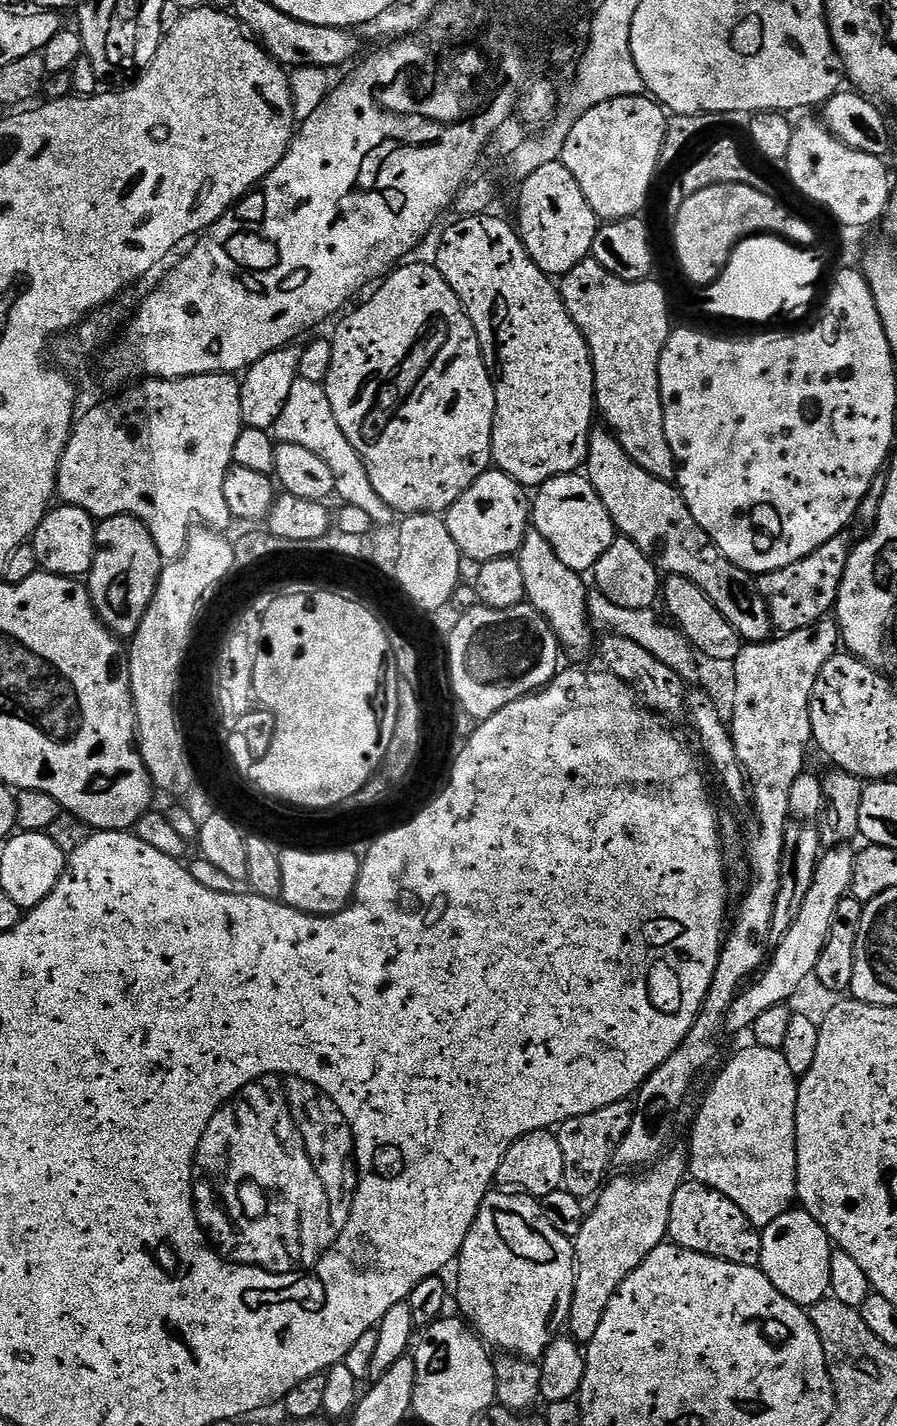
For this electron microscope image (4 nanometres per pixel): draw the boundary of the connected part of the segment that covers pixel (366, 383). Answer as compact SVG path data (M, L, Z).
M408 262L403 266L397 267L375 289L377 292L361 308L354 309L337 326L330 338L332 341L331 349L333 351L330 371L323 382L324 389L326 390L326 398L330 398L330 406L334 410L334 418L338 418L338 426L342 426L342 432L346 435L347 441L354 446L354 450L363 458L363 464L366 466L367 474L370 477L370 484L374 488L375 493L387 505L391 506L393 513L400 516L420 514L422 512L447 513L448 508L470 488L473 482L481 474L489 471L492 464L491 440L496 408L494 381L484 362L478 334L475 332L475 328L471 324L471 320L458 298L458 294L450 288L446 279L431 263L412 263Z

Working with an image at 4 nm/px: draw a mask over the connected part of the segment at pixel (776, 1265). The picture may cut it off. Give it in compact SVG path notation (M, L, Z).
M789 1210L783 1212L760 1232L761 1272L774 1282L774 1286L790 1302L805 1310L825 1299L830 1292L830 1258L834 1245L826 1230L808 1212Z

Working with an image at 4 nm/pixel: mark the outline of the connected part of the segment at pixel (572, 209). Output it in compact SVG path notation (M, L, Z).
M559 160L539 167L519 188L520 209L516 216L520 219L521 242L545 275L562 278L578 262L589 259L598 227L594 210L590 210L590 202L586 202L586 194L582 194L582 186L578 186L574 174Z

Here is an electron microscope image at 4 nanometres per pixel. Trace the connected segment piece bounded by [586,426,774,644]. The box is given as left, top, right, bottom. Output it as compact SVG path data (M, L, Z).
M593 427L589 434L589 452L586 475L594 486L598 498L606 506L617 533L625 540L632 540L642 554L652 559L661 573L681 576L698 586L718 606L722 618L734 626L741 641L761 644L773 635L772 619L753 573L734 566L714 546L714 542L694 522L694 514L686 506L675 483L654 478L622 450L615 435L607 427Z

